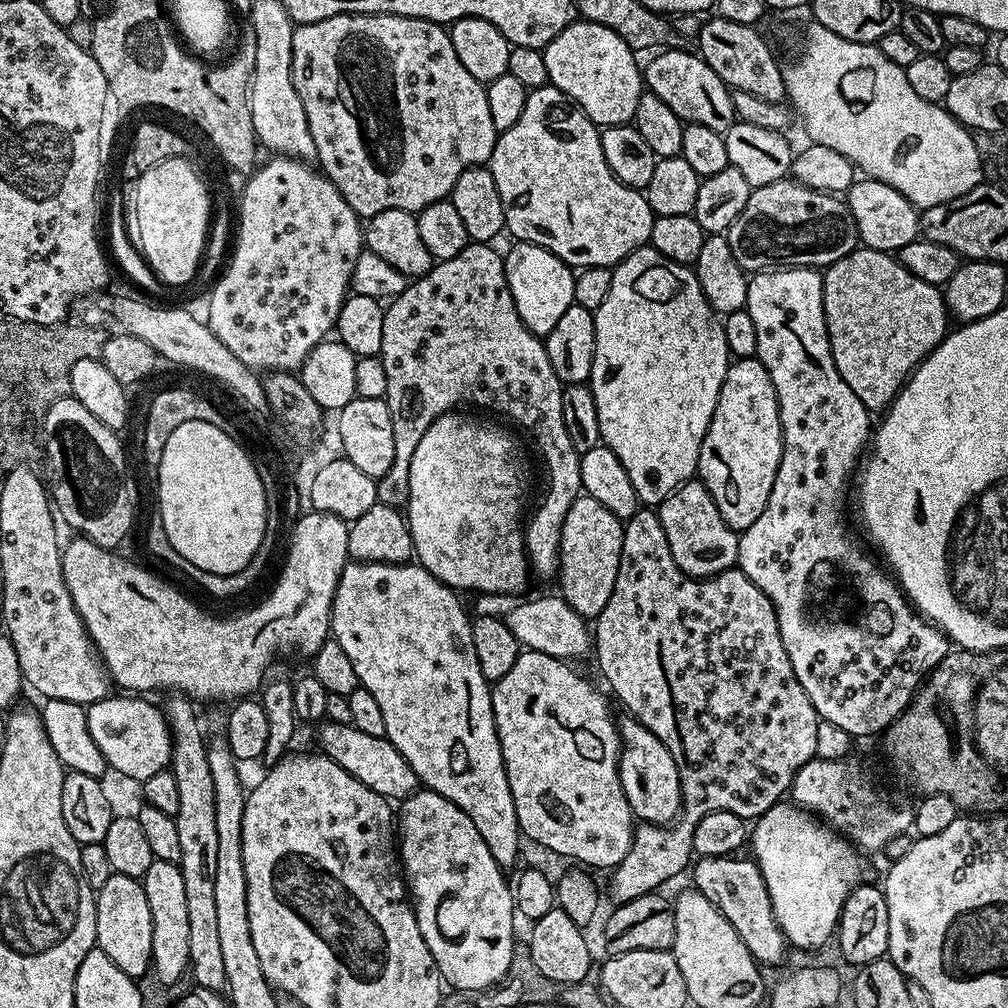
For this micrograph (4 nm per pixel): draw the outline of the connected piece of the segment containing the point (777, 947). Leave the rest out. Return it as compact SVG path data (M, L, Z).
M744 854L730 856L703 856L695 861L691 869L695 887L707 900L711 900L736 927L744 943L761 965L776 964L784 956L786 937L776 920L770 890L766 878L755 859Z

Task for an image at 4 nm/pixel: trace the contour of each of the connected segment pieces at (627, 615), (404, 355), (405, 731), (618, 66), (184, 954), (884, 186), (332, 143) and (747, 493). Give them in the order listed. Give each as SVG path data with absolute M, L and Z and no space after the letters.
M641 507L634 515L627 517L622 538L622 558L618 562L618 578L614 578L614 594L610 594L610 602L602 606L602 614L594 620L594 657L600 663L600 672L612 683L616 696L629 708L631 715L651 730L662 743L674 746L676 765L680 771L680 799L682 807L679 816L671 824L651 824L640 822L635 825L632 845L620 864L611 869L612 877L606 884L606 892L613 896L613 901L633 900L642 892L654 892L661 887L663 880L672 880L684 867L689 867L694 856L694 849L688 844L688 836L694 834L698 822L706 814L717 812L723 808L738 814L745 822L755 821L763 812L770 810L775 804L785 799L791 789L794 778L806 762L816 756L818 746L818 726L820 715L814 710L802 682L790 664L790 654L786 654L786 646L782 642L782 634L776 617L776 607L772 600L757 586L739 567L727 568L717 576L697 578L687 576L674 562L674 554L670 554L670 542L666 542L666 530L662 530L659 511L651 507Z
M470 242L462 250L462 254L454 254L454 258L441 260L433 263L431 270L425 276L417 276L409 283L402 294L398 294L384 309L384 321L382 322L382 350L379 357L382 366L386 366L386 394L384 399L388 402L390 418L394 422L394 462L390 465L390 470L386 470L384 476L376 480L376 498L379 503L391 508L403 509L408 503L408 475L410 474L410 458L414 458L414 450L418 450L418 442L422 434L428 429L436 417L443 412L451 412L461 407L460 403L477 404L480 408L489 408L492 412L501 412L504 416L509 416L516 424L528 428L532 435L532 440L536 443L536 452L540 455L540 460L544 463L544 472L548 475L548 493L540 500L540 505L536 508L536 513L532 516L532 521L527 521L523 529L524 547L528 554L528 562L533 573L540 576L557 575L560 567L560 535L562 534L562 522L566 522L566 510L575 502L577 496L581 495L582 489L582 466L580 465L581 453L570 442L570 430L566 430L566 422L562 422L562 394L564 384L554 374L554 366L550 366L550 354L546 354L546 346L541 337L535 336L527 326L518 318L518 310L514 306L514 298L510 294L510 286L506 282L506 270L504 269L504 256L496 253L492 249L493 245L488 242Z
M350 562L342 570L340 581L336 586L336 593L332 602L330 632L342 646L342 650L346 650L346 658L350 658L350 662L354 666L354 674L358 674L360 687L369 691L374 696L375 701L378 702L385 722L384 735L400 751L402 758L406 758L406 762L410 762L417 781L427 791L436 792L442 798L454 802L454 806L461 808L470 818L470 822L474 822L474 826L478 826L478 834L482 834L482 842L486 842L486 846L490 846L490 854L494 854L494 862L498 862L501 868L508 870L511 869L511 864L515 862L516 855L520 852L522 833L518 822L518 814L514 810L514 798L510 794L510 782L506 778L504 759L496 733L496 723L492 713L492 688L489 680L485 678L478 666L478 654L474 654L472 620L470 616L464 613L464 608L460 605L460 600L456 596L459 595L453 589L438 578L434 578L434 574L430 574L416 562L402 564Z
M580 18L566 26L542 51L549 81L566 93L593 124L607 126L635 121L642 95L642 68L639 63L636 65L637 53L614 30Z
M153 859L150 870L142 878L146 890L146 902L150 902L152 923L151 975L158 983L175 986L189 971L190 926L186 919L186 885L182 883L179 864Z
M871 178L857 179L848 187L846 203L860 231L860 244L879 252L899 253L902 246L920 236L920 212L894 186Z
M335 16L322 22L299 25L292 34L292 81L294 90L298 90L302 98L306 122L310 122L310 138L314 138L319 167L361 218L377 216L382 210L406 210L419 214L426 206L451 197L458 174L491 161L498 133L490 118L488 89L482 81L474 78L474 74L470 74L470 70L466 70L466 66L462 66L462 62L458 62L451 35L439 24L401 16Z
M755 356L733 359L726 370L726 378L722 382L722 390L718 394L714 414L710 418L710 426L702 438L702 450L698 454L696 471L706 490L710 490L710 498L714 498L714 506L718 506L722 518L736 533L745 532L747 528L754 526L758 514L766 510L770 490L774 490L778 462L782 462L783 449L776 387L774 382L770 382L770 374L766 366L762 366L762 362Z

